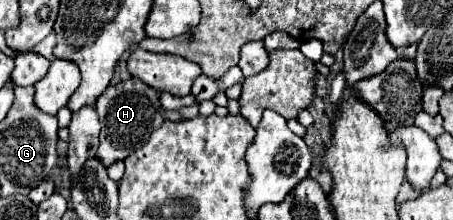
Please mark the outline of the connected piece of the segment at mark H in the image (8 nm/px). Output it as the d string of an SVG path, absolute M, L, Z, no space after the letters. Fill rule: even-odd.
M136 77L110 85L100 95L96 103L96 113L102 123L98 159L104 167L110 167L116 161L124 161L138 147L146 145L146 139L152 135L152 131L156 131L164 123L160 93Z

